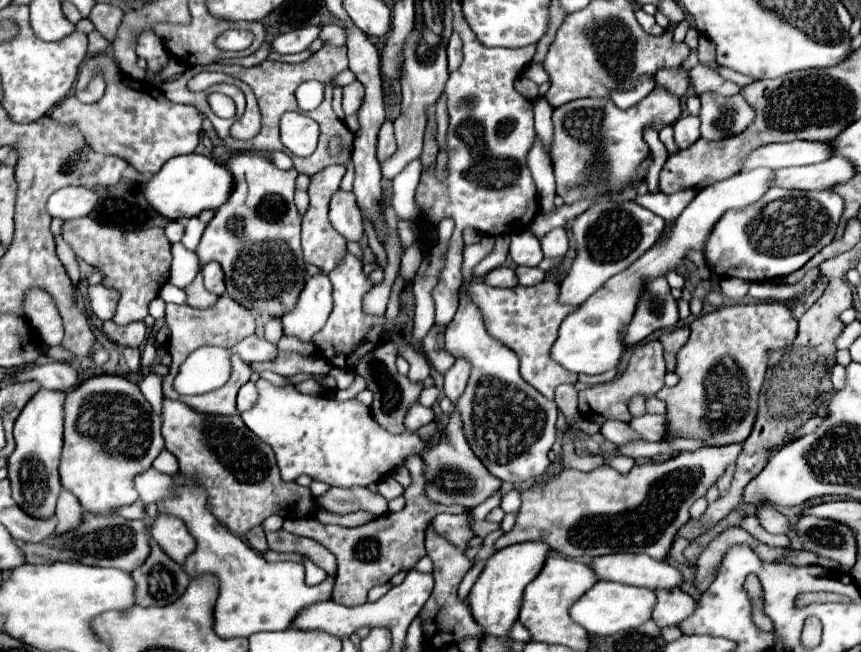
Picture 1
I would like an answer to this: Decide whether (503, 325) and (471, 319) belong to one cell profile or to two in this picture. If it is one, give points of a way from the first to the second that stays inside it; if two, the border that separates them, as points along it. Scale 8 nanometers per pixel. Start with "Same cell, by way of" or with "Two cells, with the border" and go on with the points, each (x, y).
Two cells, with the border (464, 294), (481, 311), (487, 333), (493, 339), (497, 339), (497, 341), (500, 341), (511, 349), (512, 352), (516, 353), (520, 361), (522, 377)

